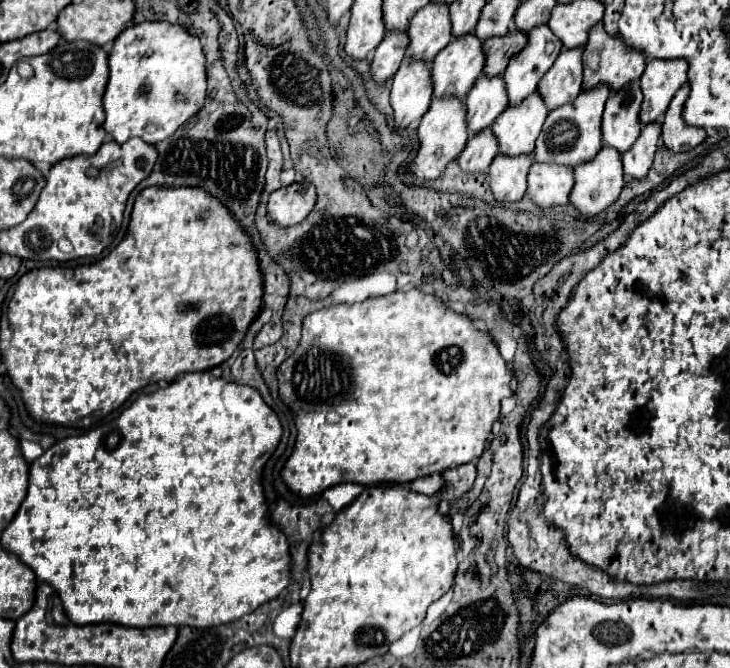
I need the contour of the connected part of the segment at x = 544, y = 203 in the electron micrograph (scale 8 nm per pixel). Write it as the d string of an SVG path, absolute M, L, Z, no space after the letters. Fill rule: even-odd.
M534 163L528 175L528 197L540 207L556 207L568 201L574 187L574 171L568 165Z

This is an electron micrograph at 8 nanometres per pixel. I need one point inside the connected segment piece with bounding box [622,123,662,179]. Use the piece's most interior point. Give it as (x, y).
(638, 159)

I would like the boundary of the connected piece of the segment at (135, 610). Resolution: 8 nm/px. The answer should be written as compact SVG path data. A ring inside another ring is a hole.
M186 373L182 379L170 383L154 393L140 395L128 409L124 409L108 425L98 425L84 435L68 437L52 445L42 457L30 463L30 487L14 521L2 533L2 545L14 551L44 583L50 583L62 603L66 615L76 625L112 621L126 627L154 627L154 625L190 625L212 627L224 625L252 613L256 607L276 599L290 583L290 547L280 527L268 515L268 505L262 489L262 469L276 451L282 439L282 425L278 415L264 403L258 389L224 381L204 373Z

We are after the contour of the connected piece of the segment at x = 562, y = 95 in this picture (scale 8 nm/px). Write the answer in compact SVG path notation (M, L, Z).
M584 47L564 49L542 77L542 83L538 83L548 109L556 109L578 97L582 89L582 51Z

